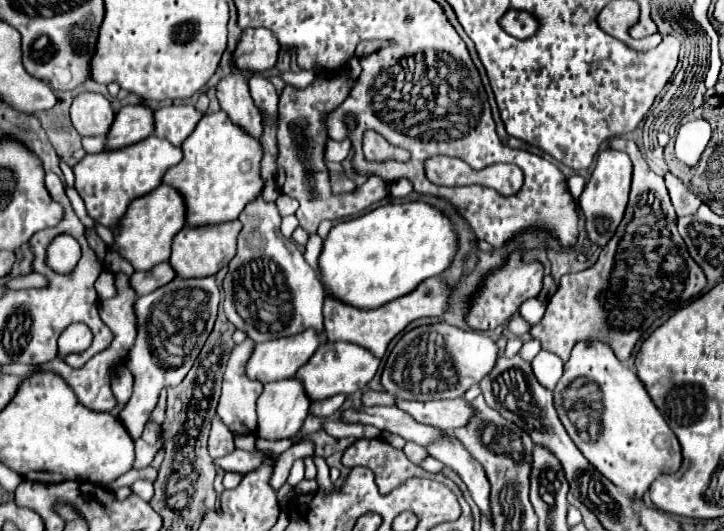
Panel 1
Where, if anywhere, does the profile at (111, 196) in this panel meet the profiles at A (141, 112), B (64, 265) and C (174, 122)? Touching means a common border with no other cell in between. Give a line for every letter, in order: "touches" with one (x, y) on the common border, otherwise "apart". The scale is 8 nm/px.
A: touches (129, 144)
B: apart
C: touches (167, 140)

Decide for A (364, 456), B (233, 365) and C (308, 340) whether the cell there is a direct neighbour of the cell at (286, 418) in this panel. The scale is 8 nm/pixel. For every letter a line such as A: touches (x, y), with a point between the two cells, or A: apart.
A: apart
B: touches (256, 409)
C: touches (279, 379)

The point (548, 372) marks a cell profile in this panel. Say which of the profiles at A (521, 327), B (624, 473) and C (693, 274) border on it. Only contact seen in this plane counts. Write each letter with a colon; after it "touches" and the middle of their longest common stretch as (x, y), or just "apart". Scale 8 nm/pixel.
A: apart
B: touches (559, 377)
C: touches (554, 353)

